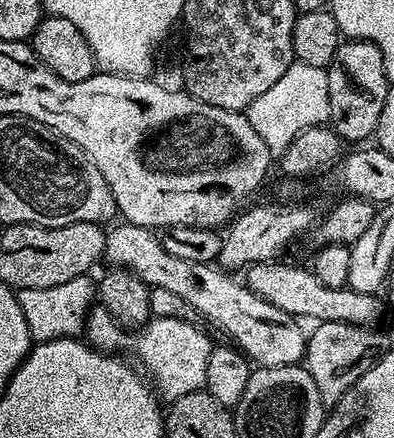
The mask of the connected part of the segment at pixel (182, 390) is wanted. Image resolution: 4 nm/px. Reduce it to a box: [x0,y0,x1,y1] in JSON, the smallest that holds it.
[84,306,212,402]

